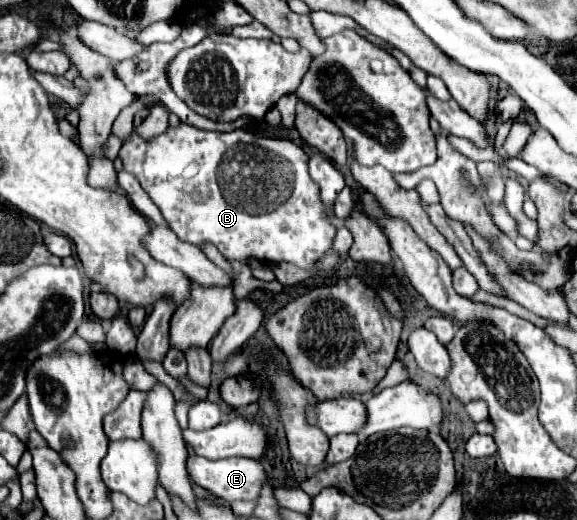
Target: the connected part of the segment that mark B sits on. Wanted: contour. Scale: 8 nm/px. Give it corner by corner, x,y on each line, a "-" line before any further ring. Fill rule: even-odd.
181,124
177,128
169,128
165,130
161,136
153,138
151,142
143,142
143,138
139,138
137,134
131,136
131,140
127,144
123,144
121,148
121,160
123,160
123,168
127,172
131,172
141,188
149,194
149,198
157,204
157,208
161,210
161,214
165,216
165,220
169,222
171,230
185,242
201,246
203,242
211,242
217,246
217,250
227,258
227,260
239,260
239,262
247,262
249,258
255,258
259,262
293,262
301,268
311,268
317,260
321,260
321,270
329,272
337,266
339,256
335,252
331,252
331,244
333,244
333,236
335,236
335,228
331,228
331,224
327,224
327,218
323,216
323,204
319,200
319,190
315,186
315,182
311,180
309,172
307,172
307,160
309,156
293,142
289,140
277,140
277,138
265,138
265,136
257,136
249,130
233,130
233,132
209,132
209,130
201,130
189,124

